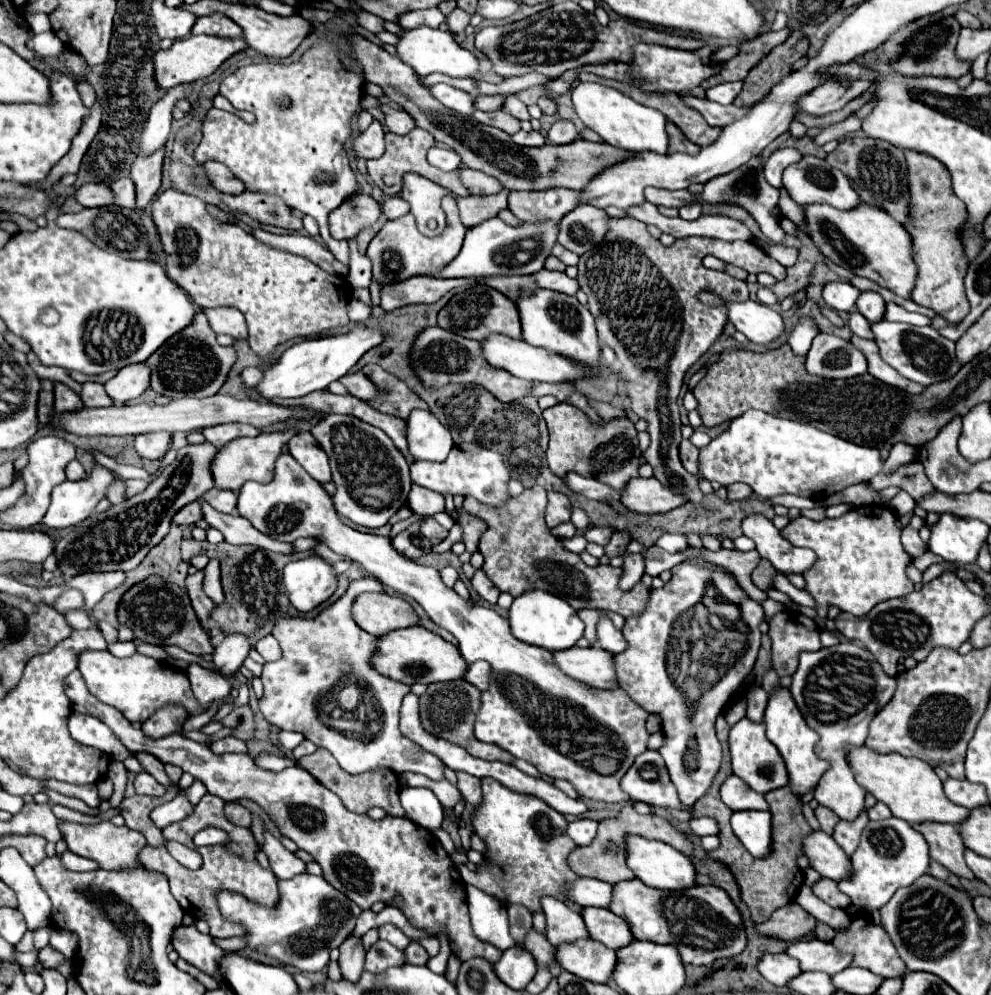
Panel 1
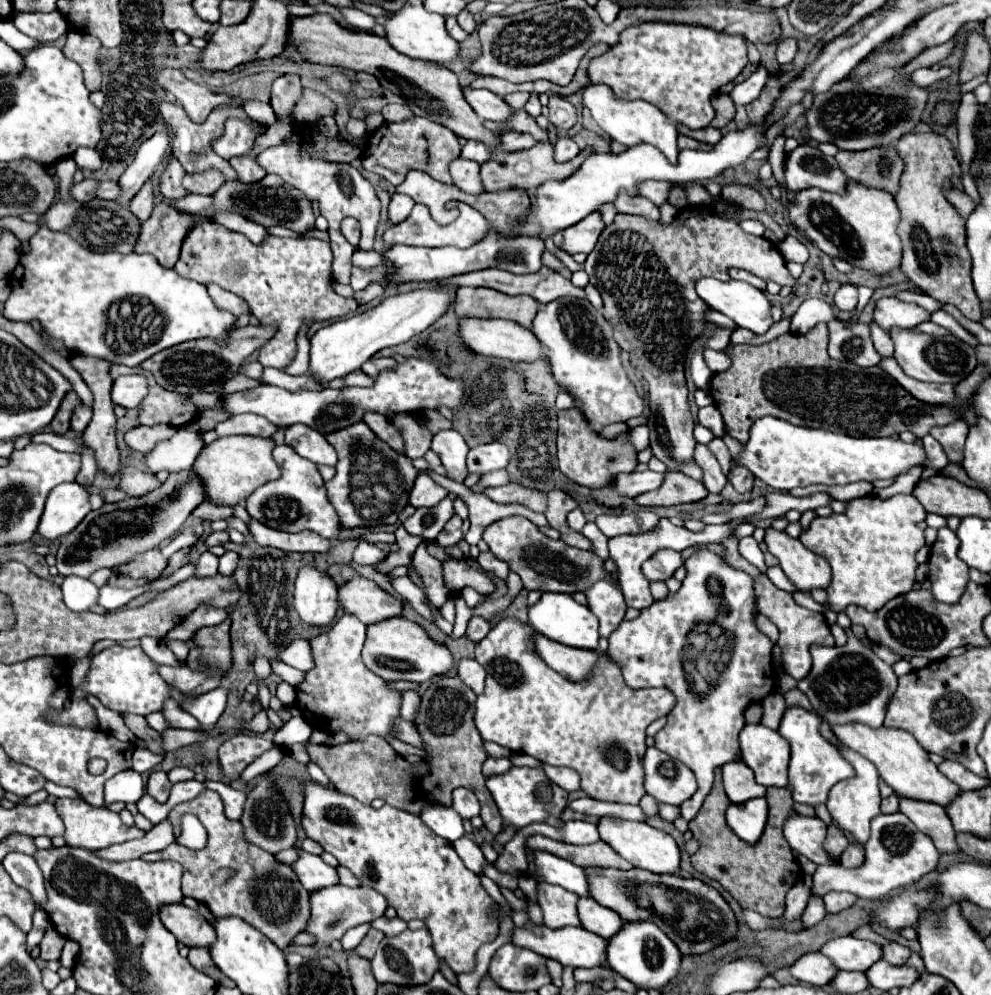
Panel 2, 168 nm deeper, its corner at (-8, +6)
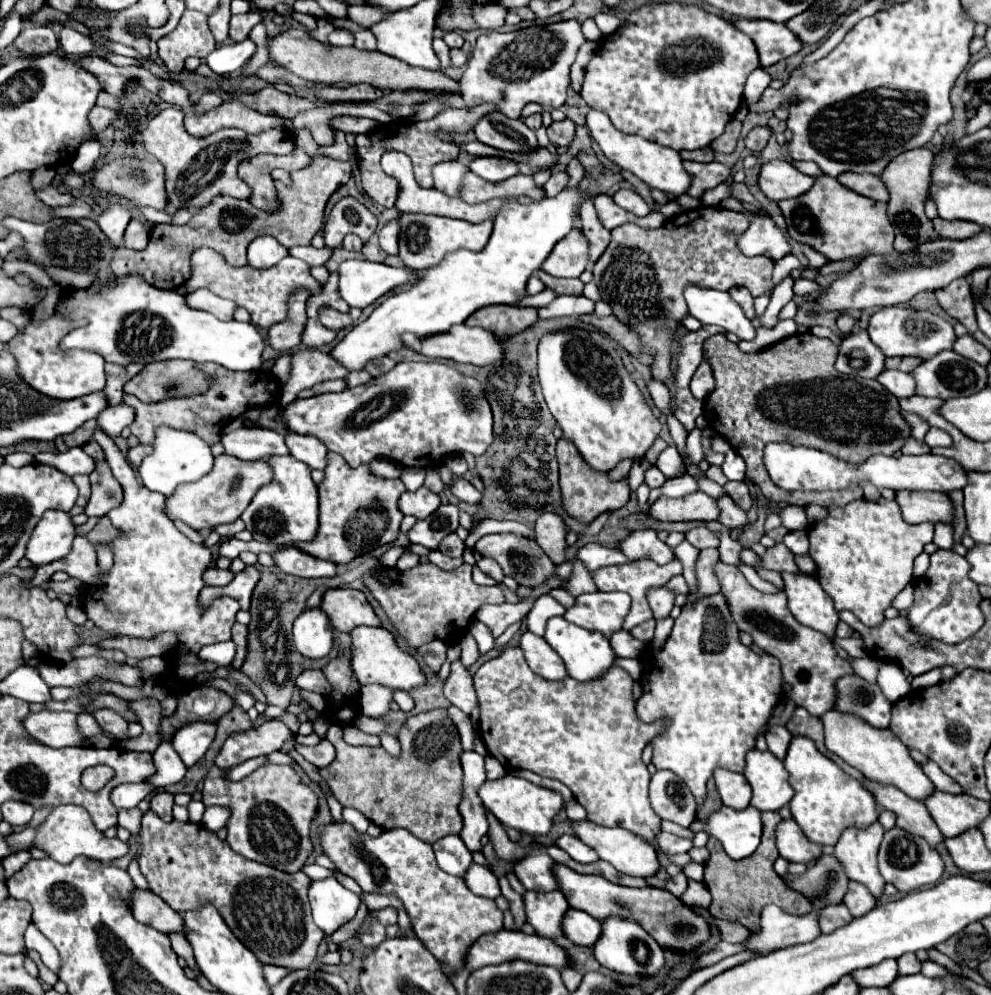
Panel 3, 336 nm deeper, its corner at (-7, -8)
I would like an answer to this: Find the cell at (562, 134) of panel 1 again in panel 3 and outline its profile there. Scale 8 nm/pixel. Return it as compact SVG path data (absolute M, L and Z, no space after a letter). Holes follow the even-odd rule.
M555 171L555 173L551 175L551 179L549 179L549 181L545 183L545 187L543 187L545 197L553 197L553 195L557 195L559 191L563 191L565 185L567 185L567 181L569 181L567 171Z

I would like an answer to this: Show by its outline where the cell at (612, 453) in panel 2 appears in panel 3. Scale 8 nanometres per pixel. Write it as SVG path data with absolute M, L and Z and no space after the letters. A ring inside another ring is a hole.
M559 439L557 443L557 461L559 461L559 483L561 483L561 495L563 495L563 509L569 517L591 523L605 511L621 509L629 501L629 485L627 481L609 481L607 475L599 475L599 471L591 471L587 463L583 463L583 457L571 443L565 443L565 439Z

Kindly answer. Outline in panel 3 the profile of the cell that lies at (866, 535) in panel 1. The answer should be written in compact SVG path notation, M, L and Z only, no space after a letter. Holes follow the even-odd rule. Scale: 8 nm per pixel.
M857 499L843 507L827 507L827 517L809 529L809 555L817 563L819 571L819 583L823 591L833 599L837 611L851 611L855 613L867 627L873 627L881 623L883 611L891 607L891 601L899 591L905 589L905 585L911 581L913 575L913 561L919 553L923 553L923 547L933 541L933 523L919 523L909 525L903 521L899 505L895 501L877 499Z

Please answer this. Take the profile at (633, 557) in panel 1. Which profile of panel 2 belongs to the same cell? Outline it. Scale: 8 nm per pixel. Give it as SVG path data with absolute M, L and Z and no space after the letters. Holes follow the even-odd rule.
M662 517L656 525L656 529L650 529L646 533L638 533L638 535L618 535L610 539L610 557L618 563L618 579L622 585L622 591L626 593L626 605L628 607L636 607L636 609L644 609L648 605L652 605L652 593L650 593L650 581L644 577L642 573L642 563L652 557L658 549L676 549L676 551L684 551L690 545L704 545L704 543L720 543L724 539L736 537L742 539L746 535L752 535L754 527L750 523L740 523L736 527L732 527L730 523L722 523L722 525L706 525L704 531L700 533L692 533L686 527L676 527L672 525L666 517Z

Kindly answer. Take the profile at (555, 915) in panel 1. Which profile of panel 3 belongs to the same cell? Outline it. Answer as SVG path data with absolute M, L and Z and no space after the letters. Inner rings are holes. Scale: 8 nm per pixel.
M527 891L523 895L527 921L541 937L561 937L561 919L569 909L561 891Z

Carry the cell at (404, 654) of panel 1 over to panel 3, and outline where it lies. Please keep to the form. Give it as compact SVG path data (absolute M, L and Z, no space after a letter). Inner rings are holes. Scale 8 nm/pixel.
M355 627L355 631L351 629L349 637L351 637L351 667L361 685L379 683L391 689L409 691L425 683L425 675L421 673L415 657L395 643L391 631L383 627Z

